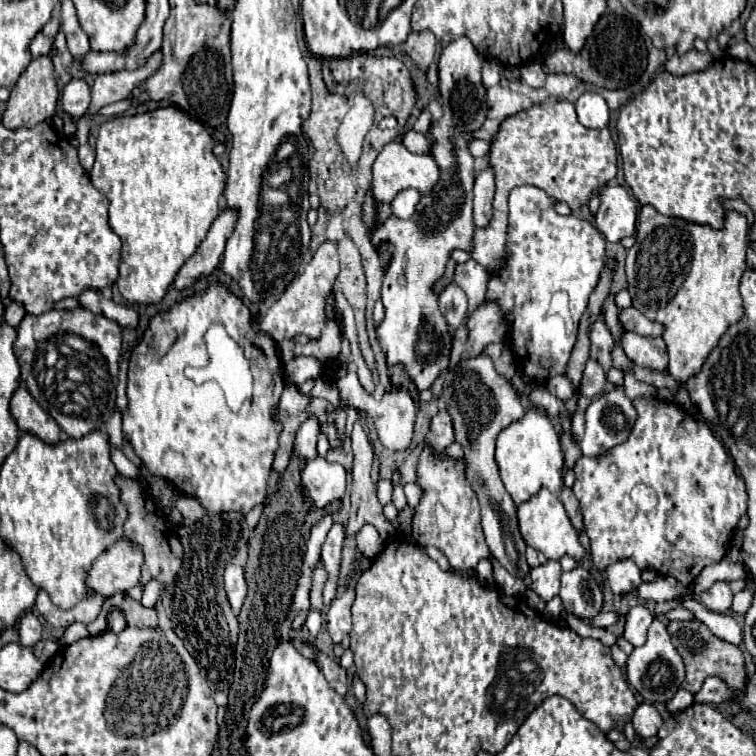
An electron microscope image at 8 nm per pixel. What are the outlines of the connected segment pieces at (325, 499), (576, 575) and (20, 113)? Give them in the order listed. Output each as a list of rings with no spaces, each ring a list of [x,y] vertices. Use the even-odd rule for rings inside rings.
[[[317,456],[305,462],[301,470],[301,484],[309,496],[313,508],[325,508],[333,500],[341,500],[345,494],[345,468],[337,462],[327,462]]]
[[[583,566],[563,572],[559,596],[565,610],[583,620],[593,620],[603,608],[603,592]]]
[[[39,56],[39,58],[31,60],[27,70],[23,70],[23,74],[19,76],[17,84],[11,88],[11,98],[9,98],[7,110],[3,114],[3,126],[5,128],[19,128],[19,126],[31,128],[31,126],[45,122],[47,118],[53,116],[53,112],[57,108],[57,98],[59,98],[59,90],[57,90],[57,80],[55,80],[51,58]]]

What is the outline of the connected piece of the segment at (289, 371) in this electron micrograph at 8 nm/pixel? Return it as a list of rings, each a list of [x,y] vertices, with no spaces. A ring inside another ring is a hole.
[[[297,356],[291,362],[285,364],[285,376],[291,384],[301,384],[309,378],[321,378],[323,374],[323,362],[319,362],[313,356]]]

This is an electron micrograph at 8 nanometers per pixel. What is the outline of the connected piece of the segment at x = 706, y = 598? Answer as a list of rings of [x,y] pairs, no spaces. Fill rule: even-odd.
[[[719,581],[713,584],[709,590],[700,594],[699,598],[695,599],[711,611],[724,613],[725,610],[731,608],[733,592],[729,590],[727,582]]]

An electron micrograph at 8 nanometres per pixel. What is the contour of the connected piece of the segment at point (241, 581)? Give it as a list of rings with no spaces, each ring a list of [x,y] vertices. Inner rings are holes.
[[[227,564],[225,574],[223,574],[223,586],[227,592],[227,600],[231,604],[231,610],[235,610],[235,614],[239,614],[241,604],[247,596],[247,580],[245,580],[243,566]]]

